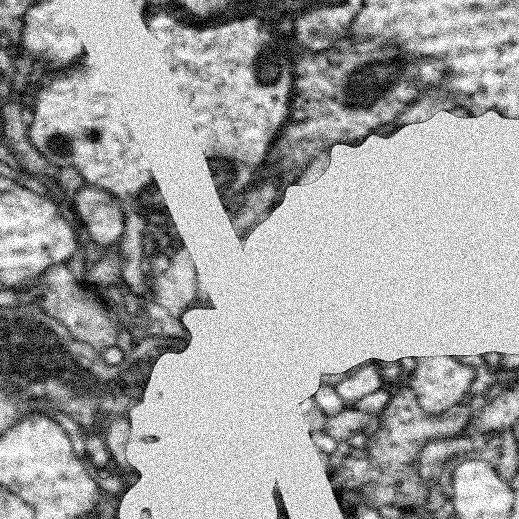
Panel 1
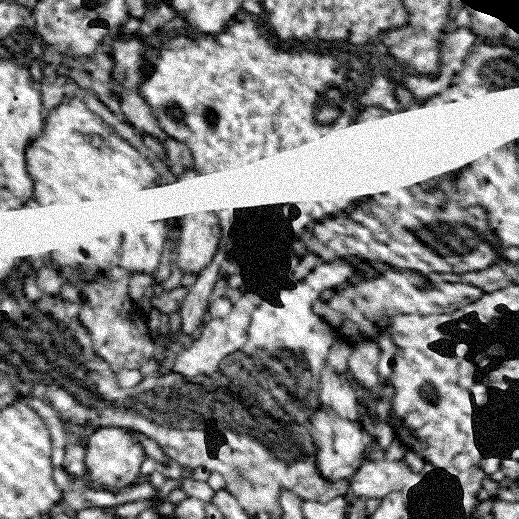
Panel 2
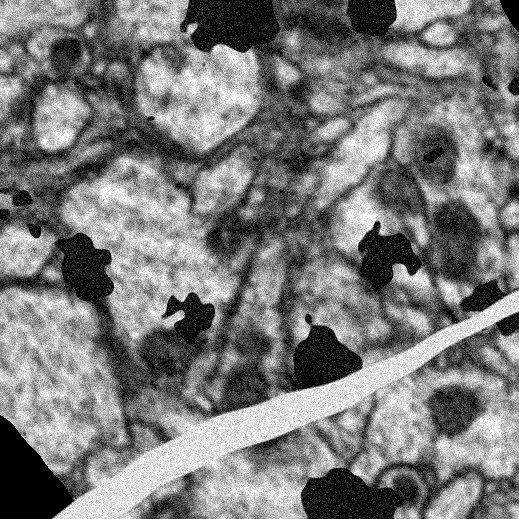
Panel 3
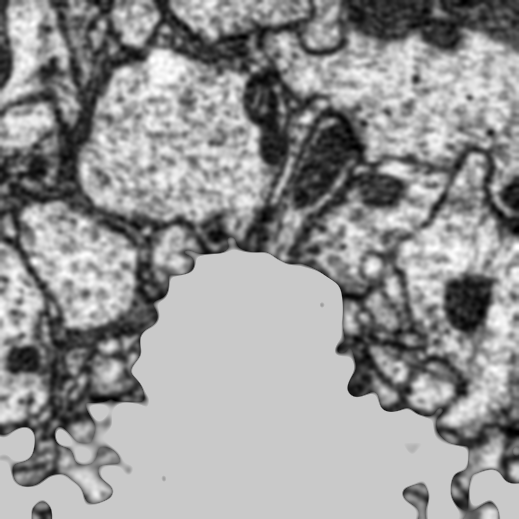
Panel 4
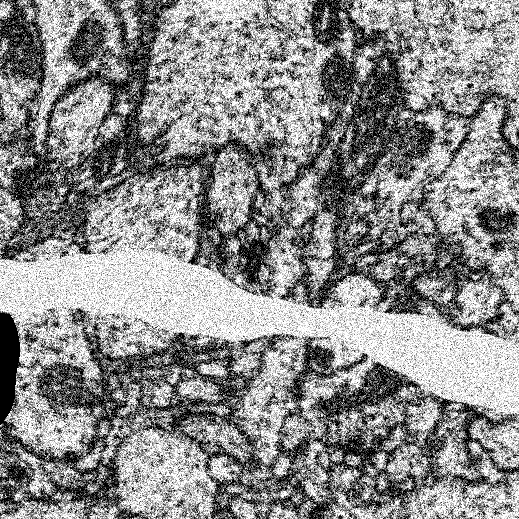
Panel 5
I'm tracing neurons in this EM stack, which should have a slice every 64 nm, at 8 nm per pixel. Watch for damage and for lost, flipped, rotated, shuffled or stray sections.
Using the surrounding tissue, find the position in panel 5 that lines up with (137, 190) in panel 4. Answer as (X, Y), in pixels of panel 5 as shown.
(199, 117)

